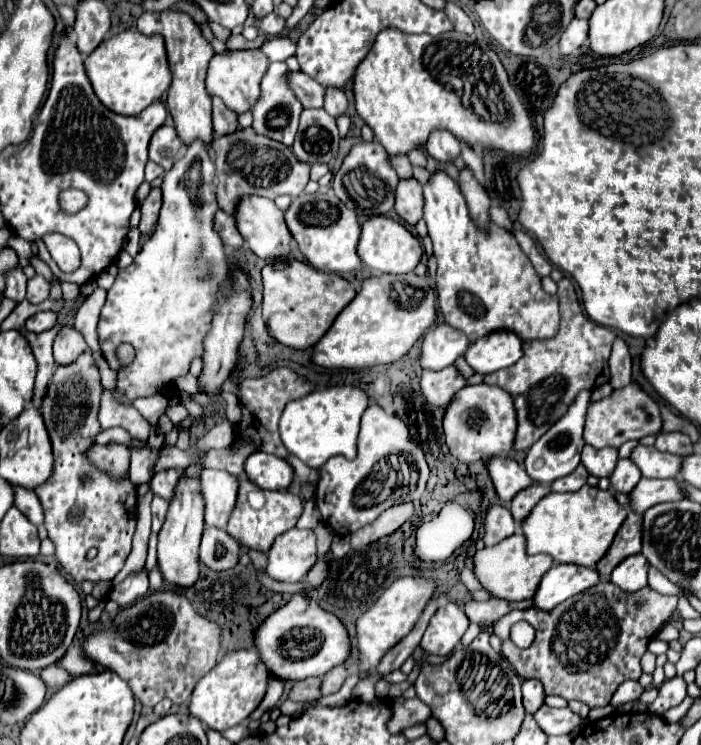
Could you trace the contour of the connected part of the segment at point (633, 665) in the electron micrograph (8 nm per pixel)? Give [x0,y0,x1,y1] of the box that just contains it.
[494,581,678,707]

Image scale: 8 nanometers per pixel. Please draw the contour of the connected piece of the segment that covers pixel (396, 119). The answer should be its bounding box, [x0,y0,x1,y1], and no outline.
[352,29,534,155]

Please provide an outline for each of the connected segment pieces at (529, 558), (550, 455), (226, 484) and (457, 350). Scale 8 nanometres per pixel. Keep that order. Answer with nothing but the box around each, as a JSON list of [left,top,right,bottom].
[[474,531,554,601],[526,391,590,483],[200,469,238,529],[420,323,468,371]]

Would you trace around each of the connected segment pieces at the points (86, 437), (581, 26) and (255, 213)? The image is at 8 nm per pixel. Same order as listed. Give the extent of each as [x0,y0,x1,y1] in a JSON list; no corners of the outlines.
[[34,351,136,583],[560,19,588,55],[236,195,292,259]]

